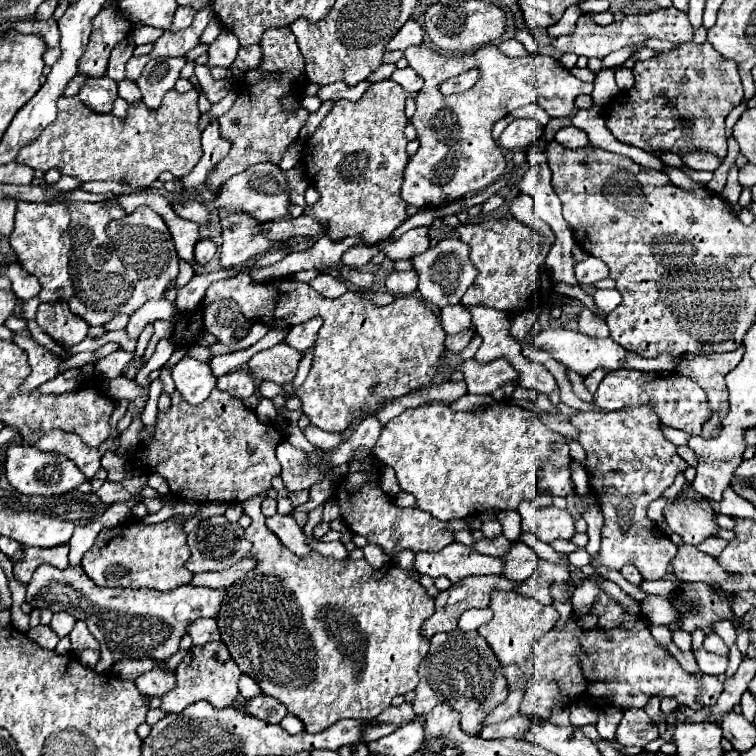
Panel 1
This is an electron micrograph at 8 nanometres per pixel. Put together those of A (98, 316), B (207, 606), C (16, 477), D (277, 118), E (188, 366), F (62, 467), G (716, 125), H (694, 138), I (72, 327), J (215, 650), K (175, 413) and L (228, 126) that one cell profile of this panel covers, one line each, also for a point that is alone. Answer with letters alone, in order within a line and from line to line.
A
B
C F
D L
E
G H
I
J
K

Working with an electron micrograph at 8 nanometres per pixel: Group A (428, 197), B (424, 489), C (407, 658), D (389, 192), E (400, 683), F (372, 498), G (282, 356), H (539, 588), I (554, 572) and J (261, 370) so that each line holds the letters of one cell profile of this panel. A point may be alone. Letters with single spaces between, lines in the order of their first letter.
A
B
C E
D
F
G J
H I

